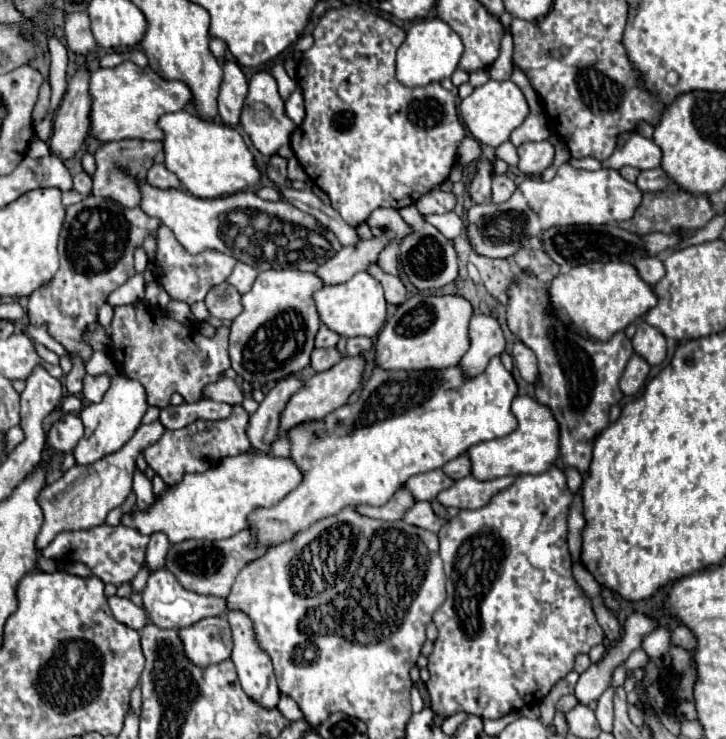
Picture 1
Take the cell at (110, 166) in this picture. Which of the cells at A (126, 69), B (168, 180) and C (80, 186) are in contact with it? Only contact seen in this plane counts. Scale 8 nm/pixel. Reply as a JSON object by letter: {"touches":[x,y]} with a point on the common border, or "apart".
{"A":{"touches":[130,138]},"B":{"touches":[147,170]},"C":{"touches":[92,184]}}

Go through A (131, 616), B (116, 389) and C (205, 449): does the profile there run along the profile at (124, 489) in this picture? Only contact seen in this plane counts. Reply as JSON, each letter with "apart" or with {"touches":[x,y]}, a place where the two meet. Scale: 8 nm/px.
{"A":"apart","B":{"touches":[110,453]},"C":{"touches":[155,442]}}

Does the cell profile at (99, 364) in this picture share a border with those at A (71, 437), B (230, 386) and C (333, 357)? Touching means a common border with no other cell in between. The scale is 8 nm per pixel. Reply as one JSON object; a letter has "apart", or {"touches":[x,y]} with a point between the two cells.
{"A":"apart","B":"apart","C":"apart"}

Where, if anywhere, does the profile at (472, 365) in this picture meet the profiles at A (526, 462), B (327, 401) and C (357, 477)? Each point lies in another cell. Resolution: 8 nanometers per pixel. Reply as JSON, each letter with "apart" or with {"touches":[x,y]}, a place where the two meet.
{"A":"apart","B":"apart","C":{"touches":[478,373]}}

